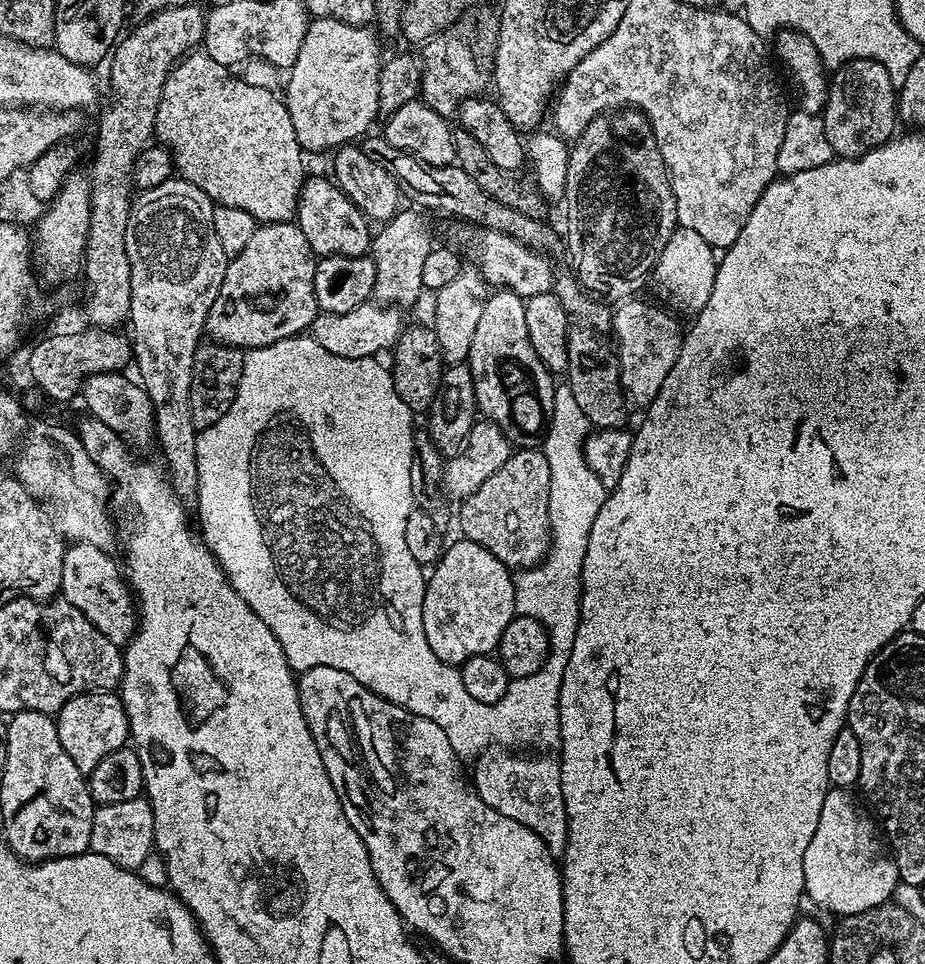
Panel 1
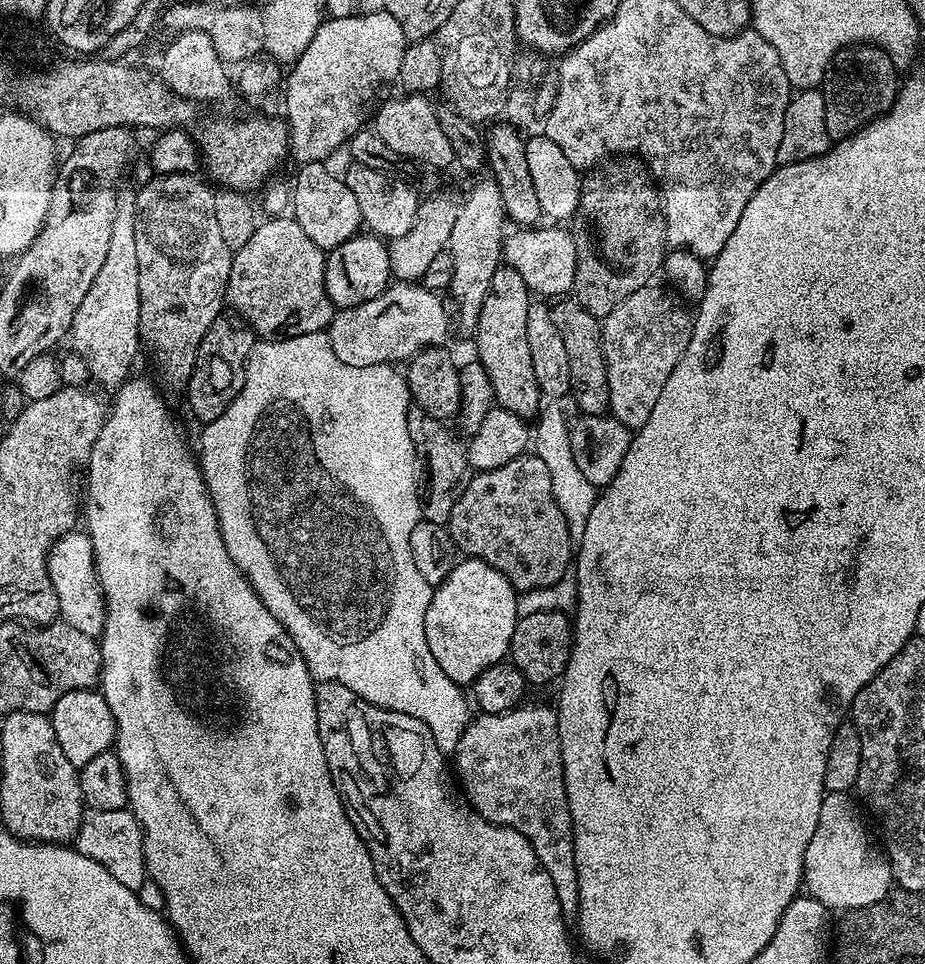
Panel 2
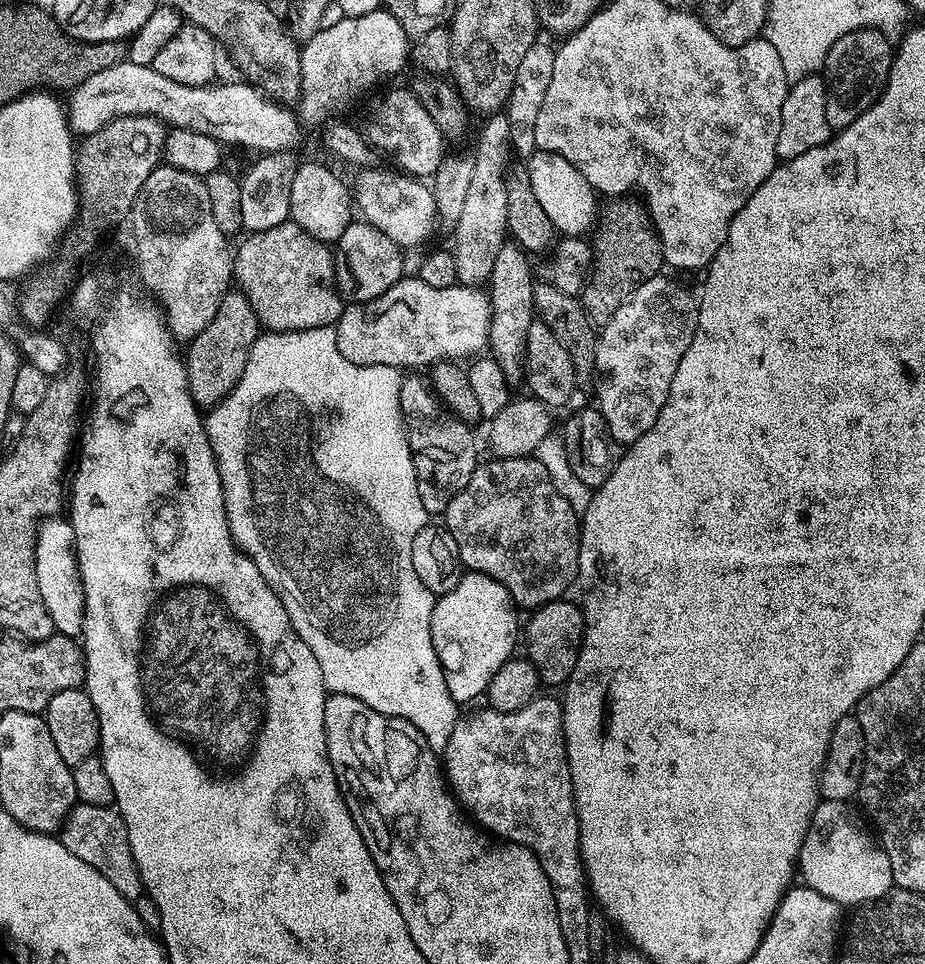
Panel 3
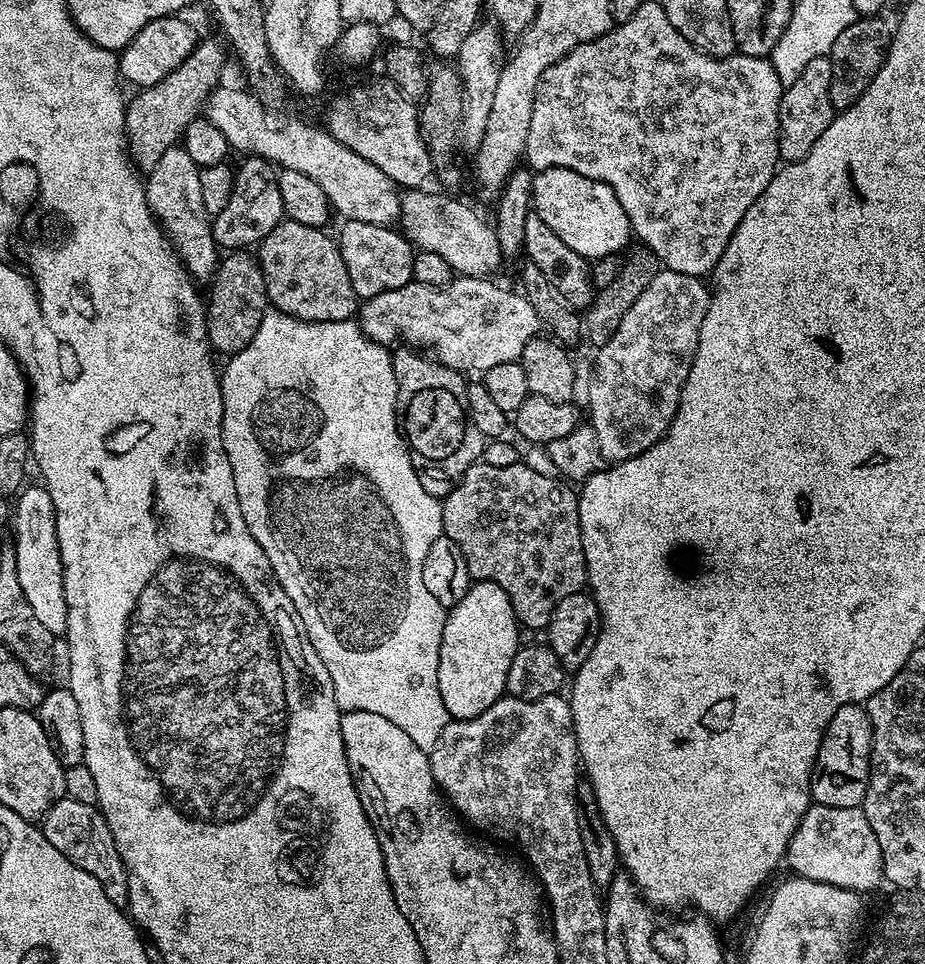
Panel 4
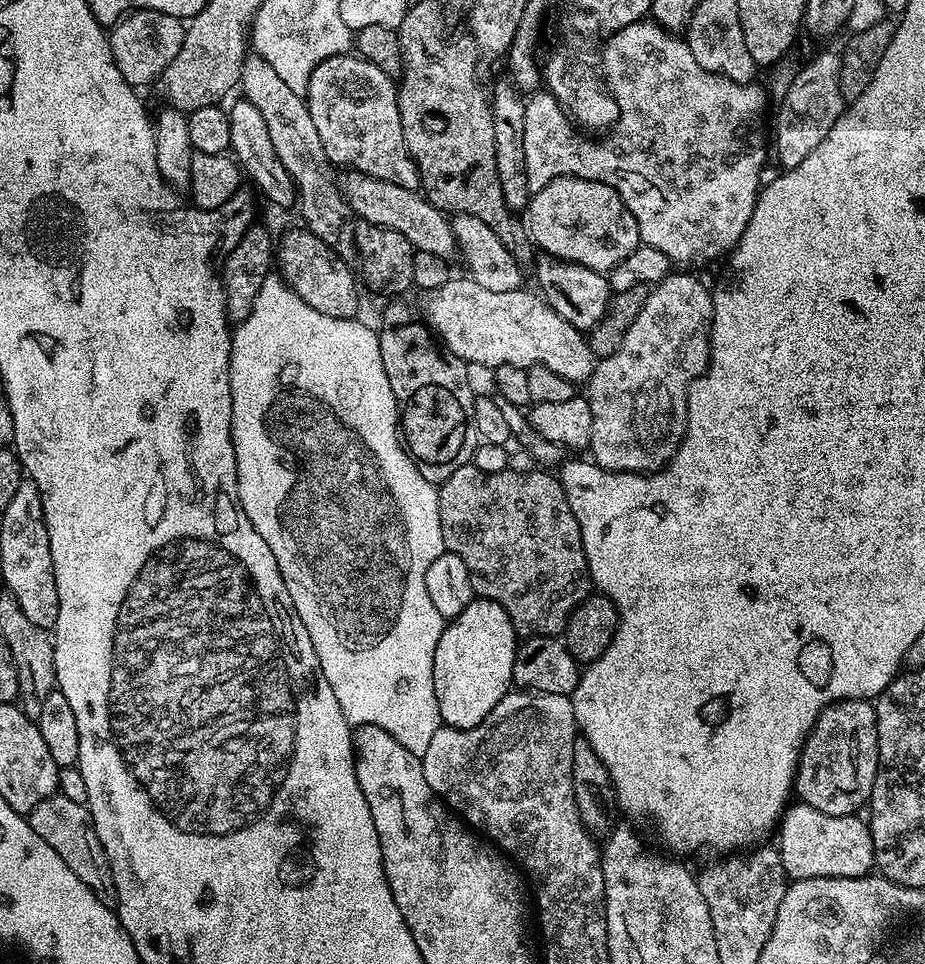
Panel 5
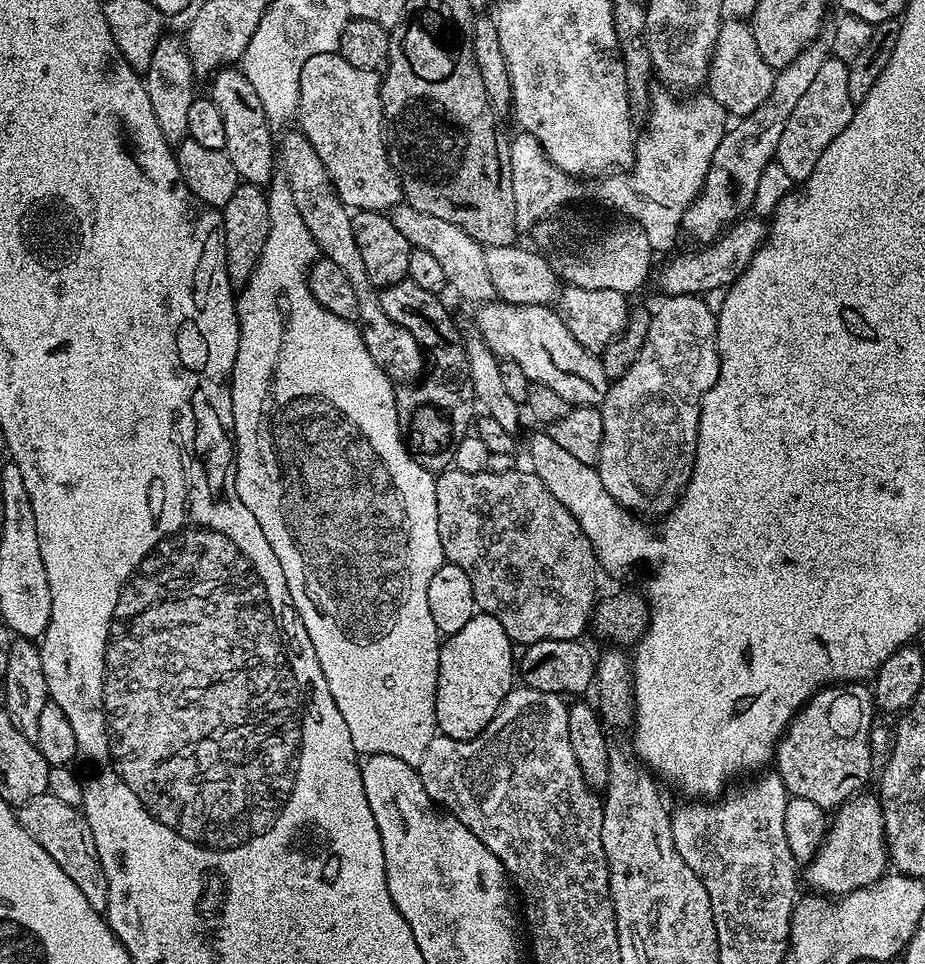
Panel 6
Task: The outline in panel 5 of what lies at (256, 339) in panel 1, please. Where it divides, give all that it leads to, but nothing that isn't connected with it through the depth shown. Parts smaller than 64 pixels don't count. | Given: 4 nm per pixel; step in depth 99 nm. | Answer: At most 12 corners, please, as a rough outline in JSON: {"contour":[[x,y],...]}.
{"contour":[[307,228],[279,237],[278,274],[318,314],[351,320],[353,269]]}

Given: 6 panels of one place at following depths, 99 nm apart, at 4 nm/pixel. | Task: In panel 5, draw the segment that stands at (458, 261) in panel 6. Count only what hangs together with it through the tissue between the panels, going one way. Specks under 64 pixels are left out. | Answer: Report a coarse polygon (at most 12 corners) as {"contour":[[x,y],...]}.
{"contour":[[361,172],[343,175],[353,217],[398,230],[451,261],[451,219],[427,196]]}

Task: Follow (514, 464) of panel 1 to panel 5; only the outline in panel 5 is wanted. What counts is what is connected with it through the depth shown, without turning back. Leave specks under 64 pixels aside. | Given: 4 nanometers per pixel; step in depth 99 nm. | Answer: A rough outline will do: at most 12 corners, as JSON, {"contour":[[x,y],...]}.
{"contour":[[544,470],[439,485],[444,547],[521,637],[590,595],[582,530]]}

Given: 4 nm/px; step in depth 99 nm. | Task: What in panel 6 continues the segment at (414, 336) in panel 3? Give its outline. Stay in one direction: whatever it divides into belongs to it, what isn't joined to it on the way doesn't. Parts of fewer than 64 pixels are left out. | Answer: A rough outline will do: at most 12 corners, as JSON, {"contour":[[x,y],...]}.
{"contour":[[484,302],[474,327],[569,406],[604,403],[599,355],[555,307]]}

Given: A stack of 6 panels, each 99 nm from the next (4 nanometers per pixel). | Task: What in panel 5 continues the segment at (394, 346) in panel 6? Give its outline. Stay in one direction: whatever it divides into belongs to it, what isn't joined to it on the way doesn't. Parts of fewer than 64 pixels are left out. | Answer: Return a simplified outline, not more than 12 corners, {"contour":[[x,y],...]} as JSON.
{"contour":[[255,54],[238,88],[266,122],[303,227],[349,266],[357,221],[307,99]]}

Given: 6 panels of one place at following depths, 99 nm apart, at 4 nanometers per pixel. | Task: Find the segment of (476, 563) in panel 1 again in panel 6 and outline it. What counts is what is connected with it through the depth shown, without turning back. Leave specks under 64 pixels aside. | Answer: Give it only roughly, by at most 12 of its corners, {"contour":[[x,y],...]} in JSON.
{"contour":[[477,611],[440,645],[436,727],[474,738],[514,687],[514,642]]}

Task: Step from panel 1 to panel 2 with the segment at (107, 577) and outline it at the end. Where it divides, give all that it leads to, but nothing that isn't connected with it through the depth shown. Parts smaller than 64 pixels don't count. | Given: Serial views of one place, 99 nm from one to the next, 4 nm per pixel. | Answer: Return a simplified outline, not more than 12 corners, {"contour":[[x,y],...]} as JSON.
{"contour":[[87,531],[48,551],[63,623],[96,638],[104,592]]}

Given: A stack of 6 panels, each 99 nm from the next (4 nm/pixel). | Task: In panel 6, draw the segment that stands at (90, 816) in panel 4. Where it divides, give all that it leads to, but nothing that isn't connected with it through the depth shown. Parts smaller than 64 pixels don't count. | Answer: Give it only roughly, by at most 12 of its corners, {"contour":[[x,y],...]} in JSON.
{"contour":[[47,791],[20,827],[104,914],[108,883],[83,811]]}

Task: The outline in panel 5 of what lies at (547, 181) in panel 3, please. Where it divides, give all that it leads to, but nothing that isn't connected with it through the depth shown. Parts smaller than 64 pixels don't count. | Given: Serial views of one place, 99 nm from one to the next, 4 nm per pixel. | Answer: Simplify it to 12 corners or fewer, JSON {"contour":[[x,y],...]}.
{"contour":[[563,176],[524,216],[549,256],[607,273],[641,244],[613,187]]}

